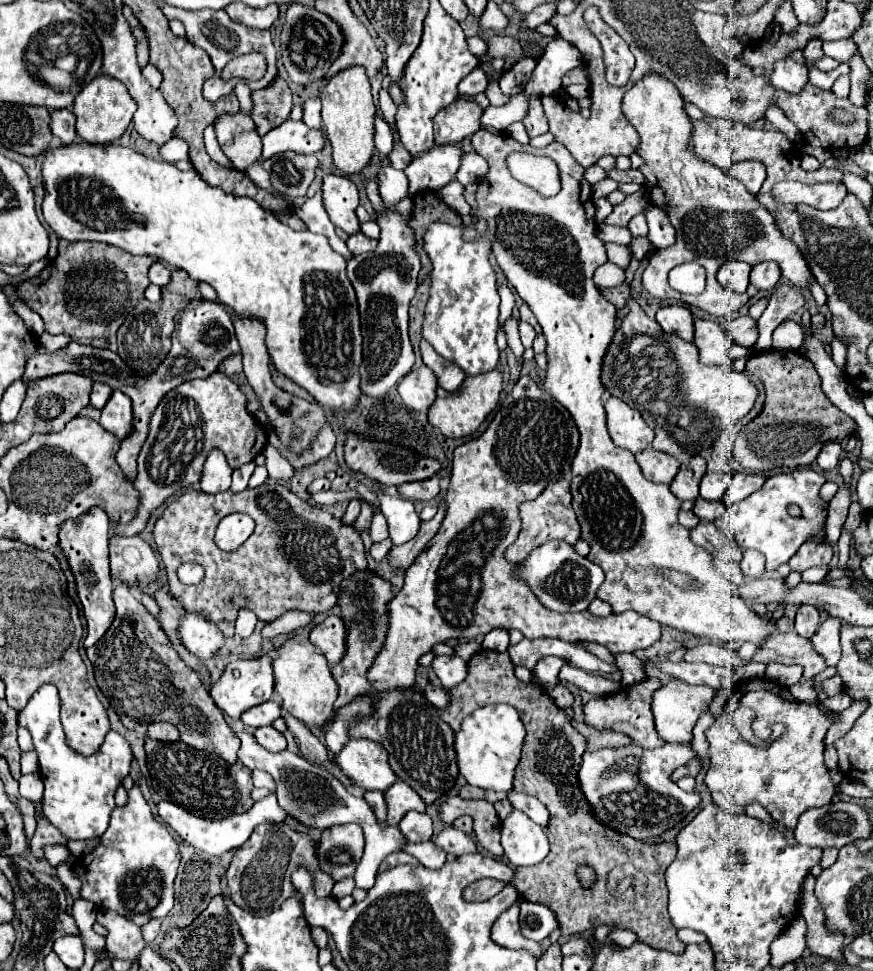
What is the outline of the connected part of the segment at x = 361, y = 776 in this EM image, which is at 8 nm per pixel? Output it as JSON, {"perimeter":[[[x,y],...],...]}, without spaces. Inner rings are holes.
{"perimeter":[[[364,738],[348,740],[346,746],[334,756],[334,762],[344,772],[344,776],[350,778],[354,786],[362,788],[364,792],[384,792],[398,780],[388,764],[384,748],[376,742],[366,742]]]}

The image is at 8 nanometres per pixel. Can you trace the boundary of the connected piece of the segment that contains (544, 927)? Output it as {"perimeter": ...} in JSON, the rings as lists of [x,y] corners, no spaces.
{"perimeter":[[[528,900],[520,904],[520,932],[524,938],[540,944],[556,928],[558,928],[556,914],[548,906]]]}

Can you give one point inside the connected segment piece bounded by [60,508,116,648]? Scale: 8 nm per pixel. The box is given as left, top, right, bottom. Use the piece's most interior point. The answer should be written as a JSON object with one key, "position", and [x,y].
{"position":[85,541]}

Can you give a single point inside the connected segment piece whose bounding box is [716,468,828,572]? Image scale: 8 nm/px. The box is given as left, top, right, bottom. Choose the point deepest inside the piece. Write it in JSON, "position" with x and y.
{"position":[761,522]}

